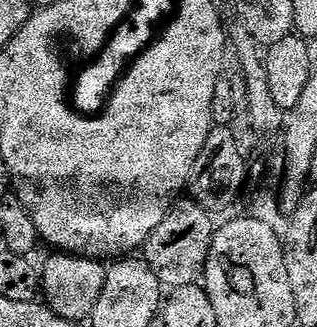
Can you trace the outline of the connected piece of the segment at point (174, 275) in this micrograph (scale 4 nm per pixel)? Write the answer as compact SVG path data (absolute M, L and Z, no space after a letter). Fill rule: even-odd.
M184 197L173 203L162 225L158 225L154 233L150 233L142 248L142 258L165 288L185 287L201 282L206 261L210 257L210 245L214 234L212 221L213 216L202 205Z

